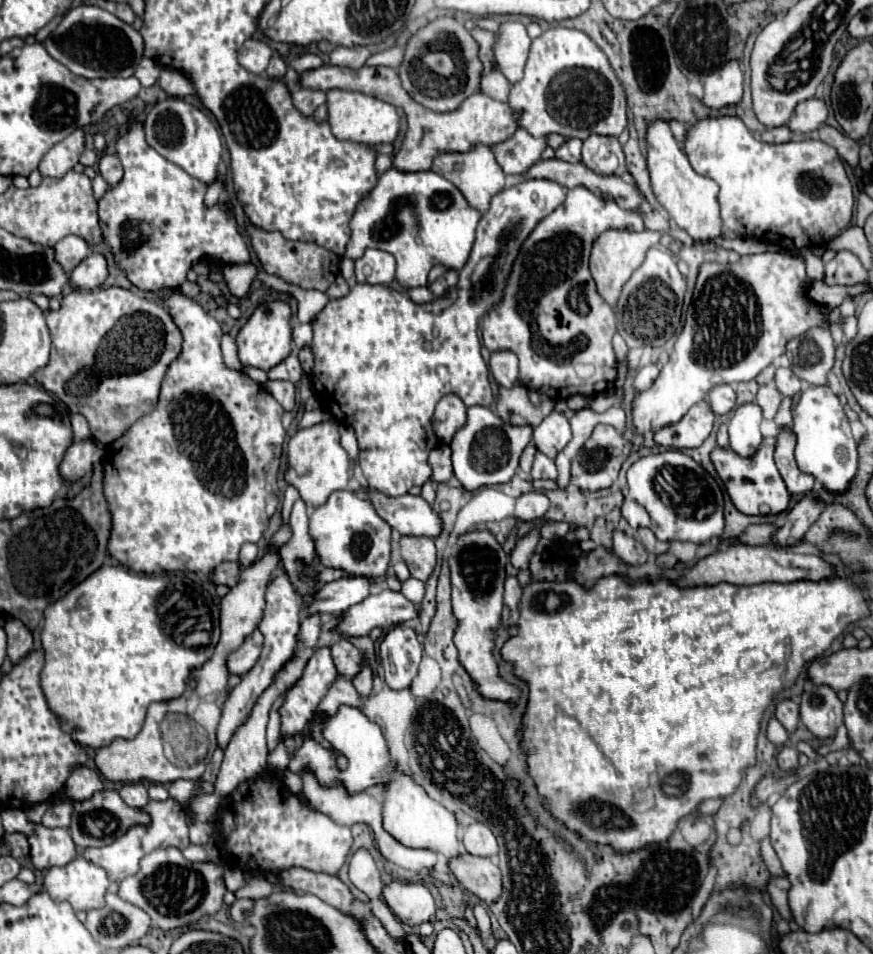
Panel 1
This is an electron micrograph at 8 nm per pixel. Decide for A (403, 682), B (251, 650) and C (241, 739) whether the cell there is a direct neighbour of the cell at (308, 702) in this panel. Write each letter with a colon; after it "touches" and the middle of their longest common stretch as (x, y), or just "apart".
A: apart
B: apart
C: touches (303, 669)

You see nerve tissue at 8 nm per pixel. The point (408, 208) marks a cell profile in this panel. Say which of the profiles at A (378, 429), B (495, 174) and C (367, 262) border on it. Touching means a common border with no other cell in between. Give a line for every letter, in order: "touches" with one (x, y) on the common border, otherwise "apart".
A: touches (473, 242)
B: touches (462, 194)
C: touches (385, 252)

